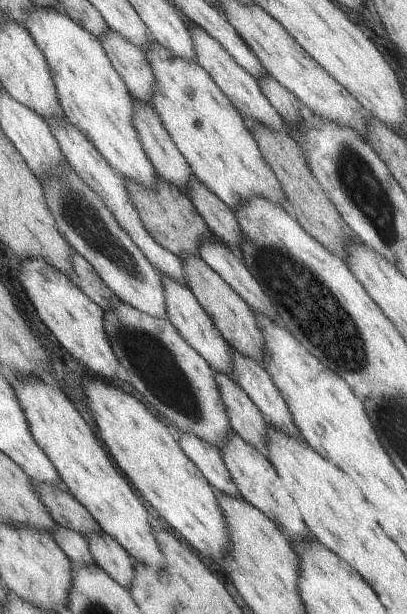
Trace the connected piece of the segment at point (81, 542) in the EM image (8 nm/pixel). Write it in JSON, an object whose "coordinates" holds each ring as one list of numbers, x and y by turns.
{"coordinates":[[57,524,57,529,53,529,52,537,65,553,65,556,71,561,71,566,76,568,95,565,89,543,87,543,87,539,83,535]]}

